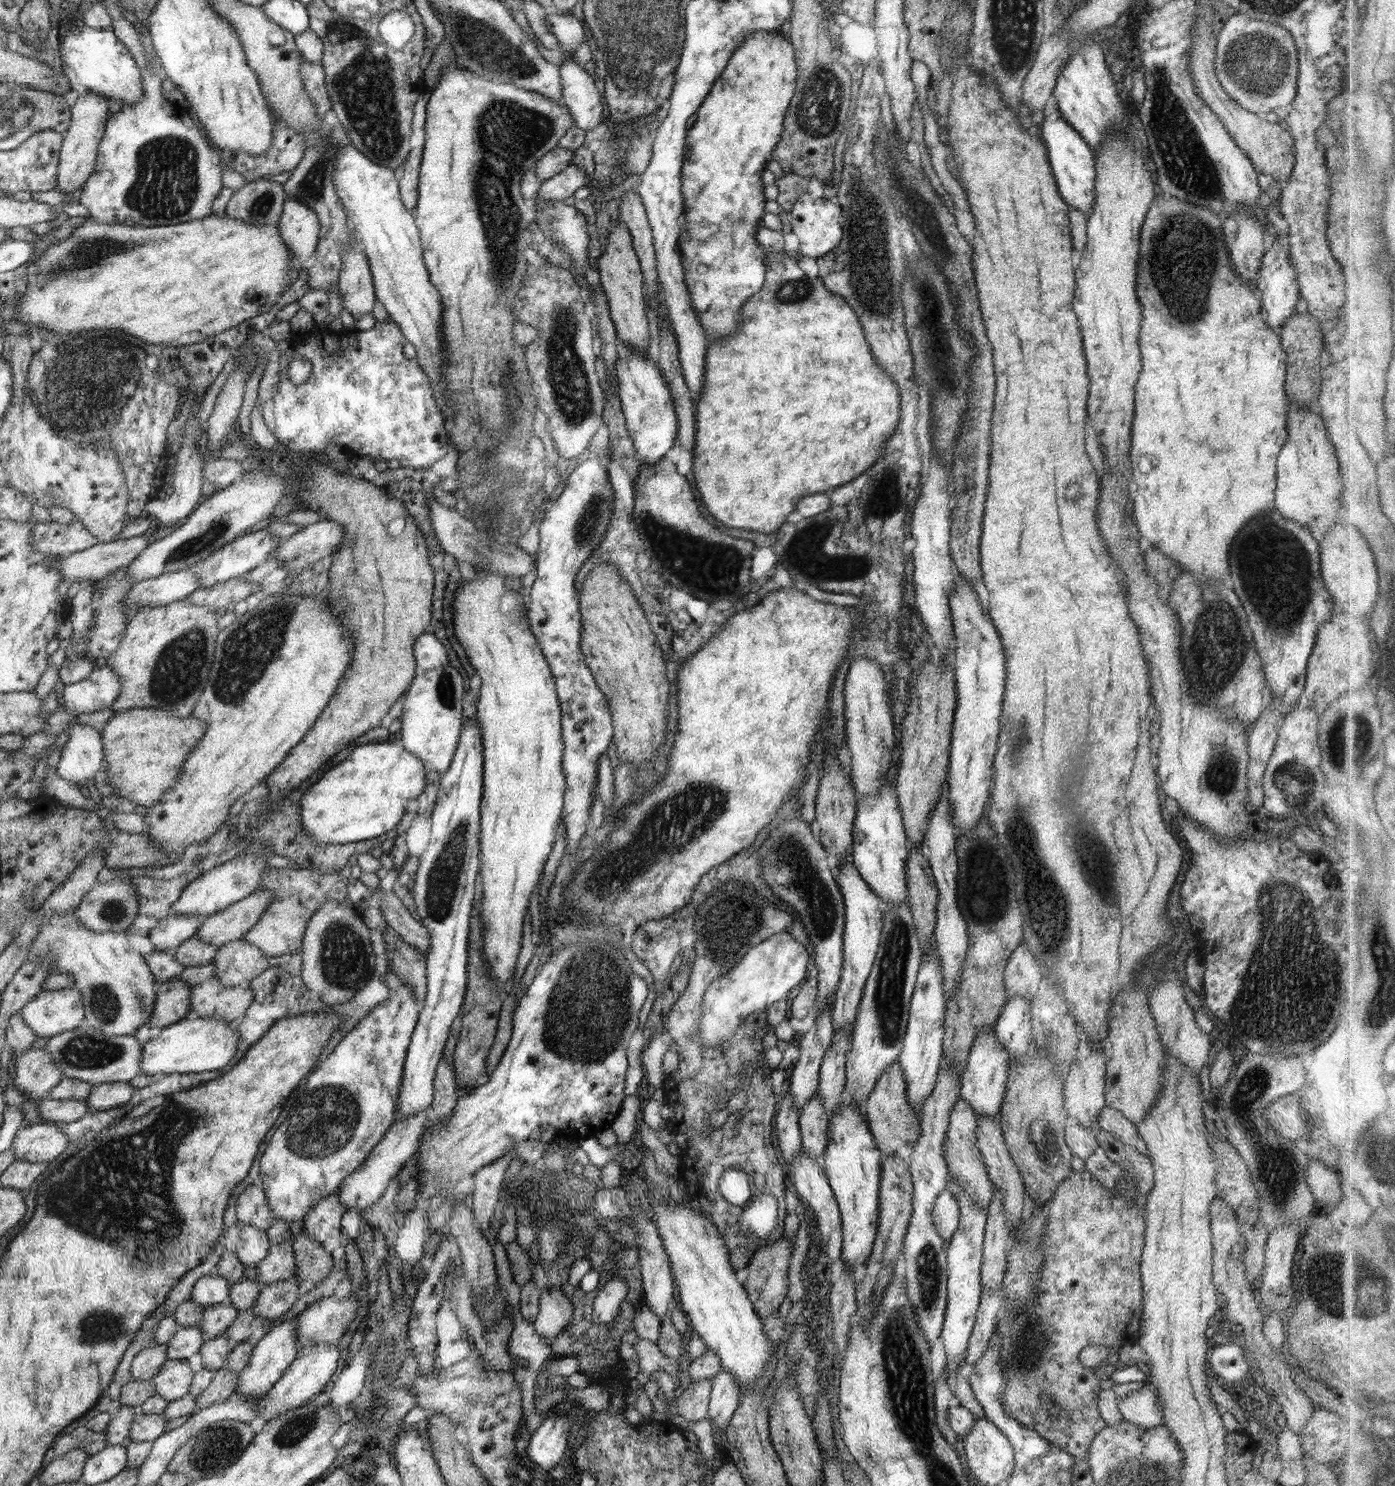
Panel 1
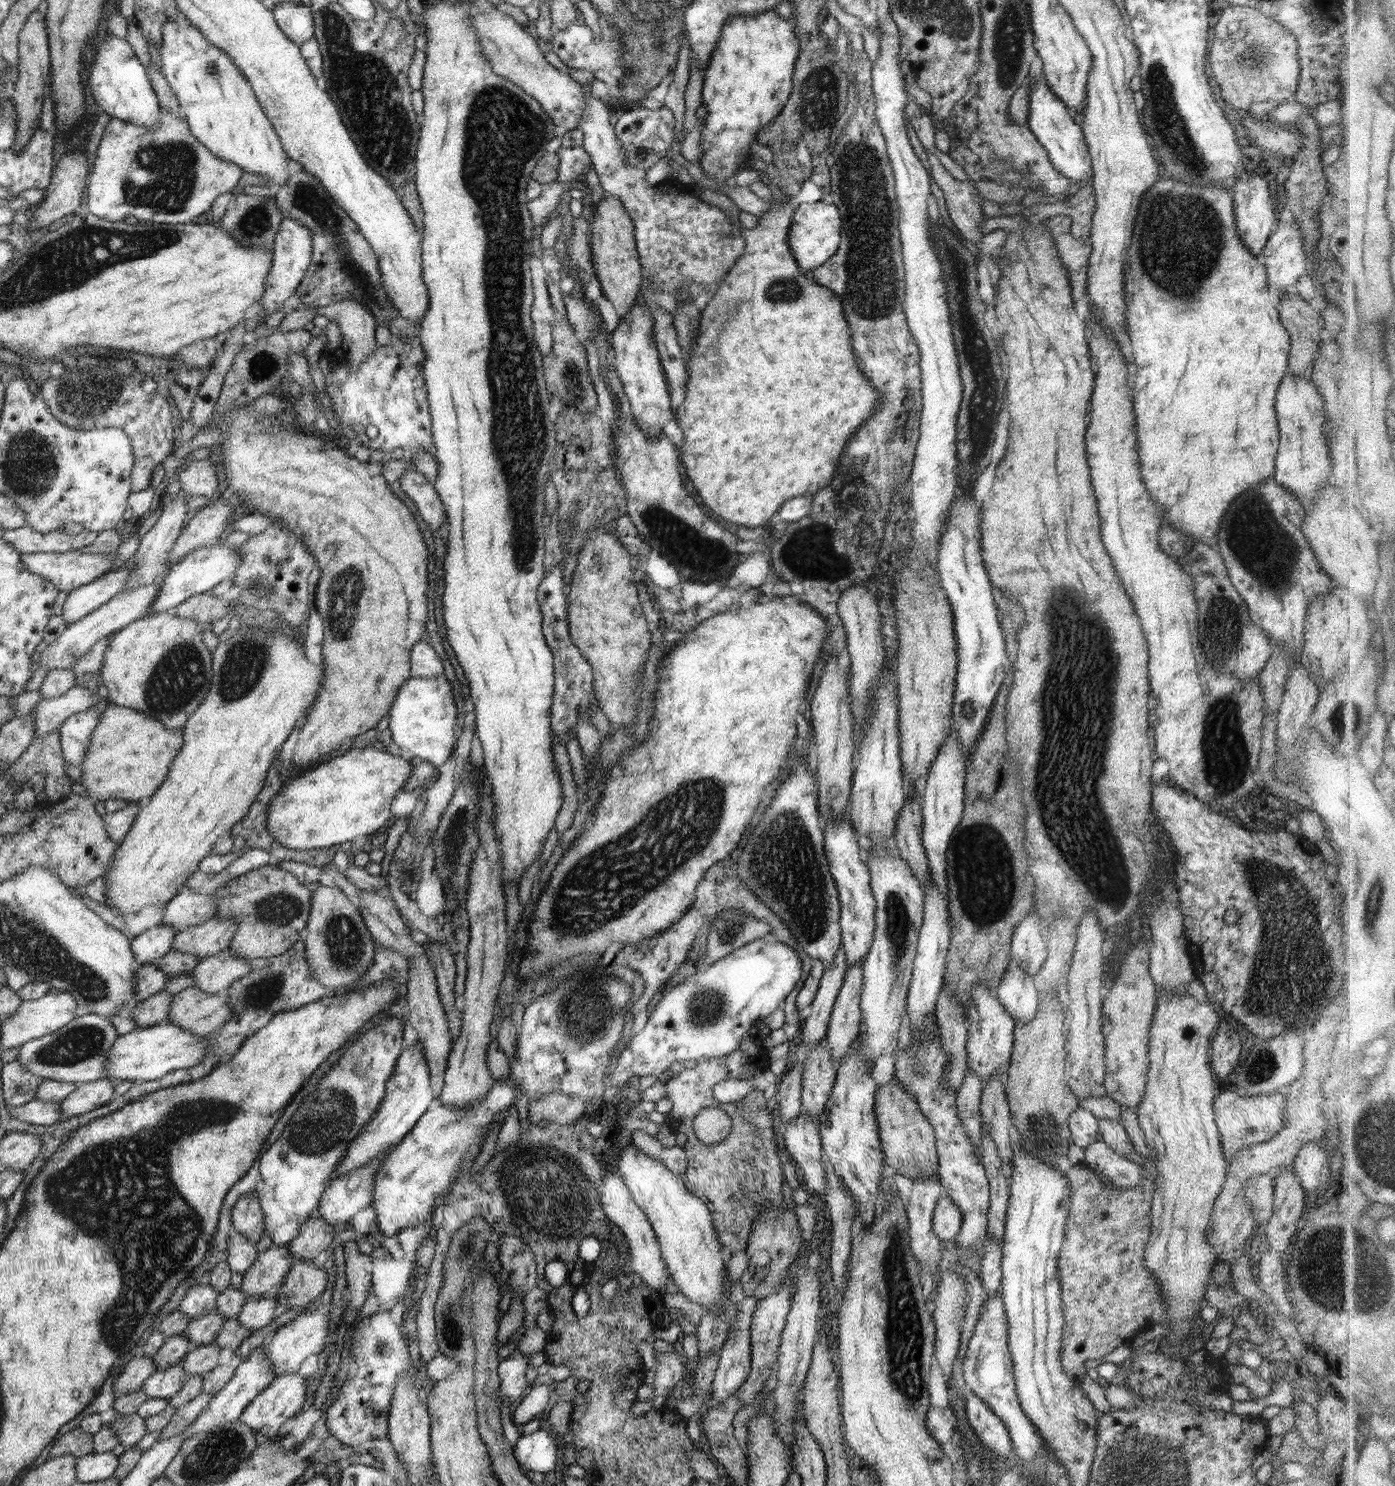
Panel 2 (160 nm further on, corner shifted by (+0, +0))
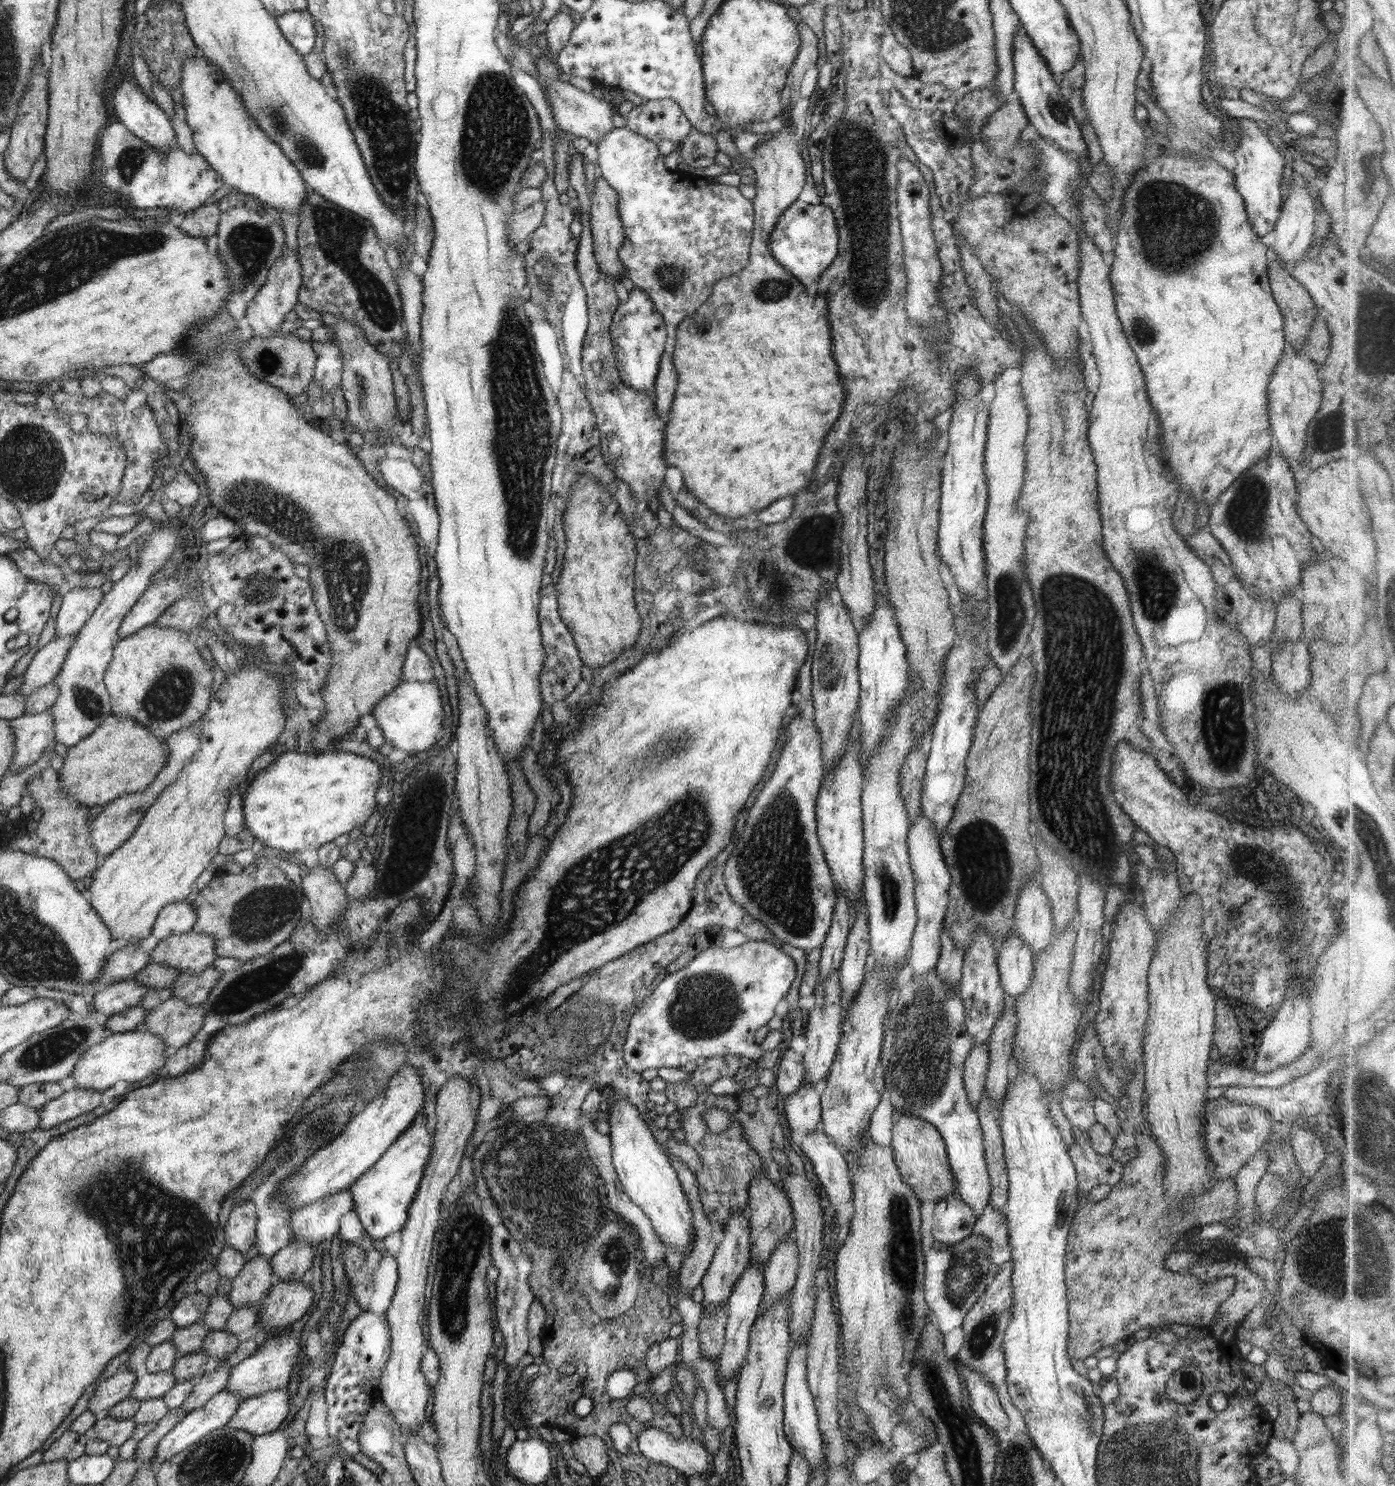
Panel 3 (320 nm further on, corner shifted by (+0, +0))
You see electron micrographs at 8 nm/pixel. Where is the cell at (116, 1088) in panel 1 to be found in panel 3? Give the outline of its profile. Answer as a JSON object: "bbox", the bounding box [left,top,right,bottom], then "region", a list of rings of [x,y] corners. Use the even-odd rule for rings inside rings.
{"bbox":[39,1088,103,1130],"region":[[[75,1088],[47,1102],[40,1109],[39,1128],[49,1130],[58,1124],[89,1113],[101,1105],[103,1093],[91,1088]]]}

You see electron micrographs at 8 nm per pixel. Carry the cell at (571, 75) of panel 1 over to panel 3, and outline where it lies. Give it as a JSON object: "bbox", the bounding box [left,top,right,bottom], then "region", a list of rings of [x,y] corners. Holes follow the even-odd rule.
{"bbox":[595,126,755,328],"region":[[[626,126],[614,127],[596,144],[596,150],[598,157],[596,158],[595,164],[598,172],[618,193],[618,212],[624,227],[624,239],[626,239],[619,248],[618,258],[626,269],[628,284],[645,290],[650,295],[656,310],[664,317],[664,322],[668,326],[676,328],[677,324],[682,322],[683,318],[692,314],[710,296],[714,284],[720,279],[740,272],[748,264],[755,217],[752,199],[745,198],[737,186],[720,184],[714,180],[702,178],[687,171],[673,171],[668,169],[666,162],[664,162],[665,156],[660,153],[659,145],[648,137],[630,130]]]}

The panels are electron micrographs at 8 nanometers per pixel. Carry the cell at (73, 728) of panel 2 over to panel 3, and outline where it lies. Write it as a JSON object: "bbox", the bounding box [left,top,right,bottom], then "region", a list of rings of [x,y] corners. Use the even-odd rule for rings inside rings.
{"bbox":[50,524,180,747],"region":[[[157,524],[152,533],[148,534],[150,540],[141,541],[138,561],[122,580],[114,583],[112,589],[104,594],[98,608],[94,609],[92,616],[77,632],[66,658],[61,664],[58,676],[53,683],[58,687],[58,698],[50,708],[50,715],[54,723],[55,742],[67,747],[73,747],[84,741],[112,714],[112,696],[105,686],[105,673],[113,662],[115,645],[120,638],[122,621],[133,610],[133,606],[140,600],[142,593],[152,584],[152,576],[162,570],[164,564],[170,562],[168,557],[180,546],[176,542],[174,530]]]}

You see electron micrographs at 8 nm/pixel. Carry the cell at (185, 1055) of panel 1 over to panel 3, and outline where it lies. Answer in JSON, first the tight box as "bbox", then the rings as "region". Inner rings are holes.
{"bbox":[71,1030,168,1090],"region":[[[134,1030],[128,1032],[112,1033],[102,1040],[99,1045],[92,1048],[82,1056],[75,1066],[71,1077],[77,1088],[91,1088],[92,1090],[108,1090],[118,1081],[138,1082],[149,1077],[168,1060],[166,1045],[159,1036],[149,1032]]]}

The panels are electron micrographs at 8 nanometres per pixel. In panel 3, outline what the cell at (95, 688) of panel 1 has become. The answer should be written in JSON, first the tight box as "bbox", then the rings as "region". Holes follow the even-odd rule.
{"bbox":[7,710,55,772],"region":[[[50,710],[9,720],[14,733],[13,761],[7,771],[20,772],[36,764],[55,742],[55,730]]]}

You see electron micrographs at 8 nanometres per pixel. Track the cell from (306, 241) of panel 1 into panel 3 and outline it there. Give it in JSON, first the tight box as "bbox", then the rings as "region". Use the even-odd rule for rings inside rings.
{"bbox":[245,246,302,338],"region":[[[285,246],[282,256],[272,265],[268,271],[266,282],[260,288],[257,295],[249,302],[247,313],[245,314],[249,326],[253,328],[253,336],[268,338],[282,334],[284,316],[292,311],[296,303],[300,301],[300,288],[302,284],[301,263],[297,250],[289,250]]]}

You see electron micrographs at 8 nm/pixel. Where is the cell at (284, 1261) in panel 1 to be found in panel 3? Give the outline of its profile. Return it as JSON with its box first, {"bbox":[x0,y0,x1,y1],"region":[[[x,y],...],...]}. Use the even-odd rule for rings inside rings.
{"bbox":[227,1255,274,1309],"region":[[[258,1255],[247,1261],[241,1273],[231,1279],[231,1290],[227,1297],[235,1309],[241,1306],[257,1307],[269,1293],[274,1285],[269,1260]]]}

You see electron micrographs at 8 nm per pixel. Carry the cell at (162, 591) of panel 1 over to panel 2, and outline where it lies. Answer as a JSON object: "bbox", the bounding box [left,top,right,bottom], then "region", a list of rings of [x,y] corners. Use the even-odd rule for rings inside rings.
{"bbox":[38,582,159,672],"region":[[[157,582],[154,584],[143,584],[142,586],[137,586],[137,588],[131,588],[131,590],[124,590],[113,596],[110,602],[103,604],[88,616],[84,616],[78,622],[67,625],[67,629],[41,652],[41,657],[38,658],[38,667],[43,667],[46,672],[50,672],[55,668],[58,670],[71,668],[76,659],[88,652],[91,646],[98,642],[98,639],[102,637],[110,638],[113,633],[146,616],[159,591],[159,584]]]}

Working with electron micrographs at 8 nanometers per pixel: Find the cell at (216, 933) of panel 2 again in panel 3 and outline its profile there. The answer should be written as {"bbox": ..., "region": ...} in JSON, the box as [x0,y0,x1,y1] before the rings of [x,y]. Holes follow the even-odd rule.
{"bbox":[150,931,217,975],"region":[[[191,931],[170,936],[152,950],[150,963],[165,964],[180,973],[200,975],[209,969],[217,957],[214,937]]]}

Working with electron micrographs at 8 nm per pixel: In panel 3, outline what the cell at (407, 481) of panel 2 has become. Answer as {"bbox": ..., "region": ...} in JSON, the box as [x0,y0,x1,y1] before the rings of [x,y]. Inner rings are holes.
{"bbox":[378,454,426,500],"region":[[[395,454],[380,458],[378,471],[382,479],[391,490],[404,500],[424,499],[426,493],[422,491],[424,476],[412,462],[396,458]]]}

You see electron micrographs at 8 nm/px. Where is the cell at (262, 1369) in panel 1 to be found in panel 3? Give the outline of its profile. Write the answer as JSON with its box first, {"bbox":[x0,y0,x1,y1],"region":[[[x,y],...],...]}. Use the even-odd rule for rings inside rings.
{"bbox":[154,1390,244,1466],"region":[[[224,1390],[212,1397],[204,1407],[188,1413],[160,1440],[154,1463],[160,1466],[214,1431],[224,1428],[242,1402],[244,1399],[240,1395]]]}

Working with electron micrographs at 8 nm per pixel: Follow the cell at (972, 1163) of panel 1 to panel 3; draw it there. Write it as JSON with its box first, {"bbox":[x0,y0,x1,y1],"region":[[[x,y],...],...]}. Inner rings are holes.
{"bbox":[963,1044,990,1110],"region":[[[987,1044],[973,1046],[964,1064],[963,1081],[974,1110],[985,1093],[985,1078],[989,1065],[990,1058]]]}

